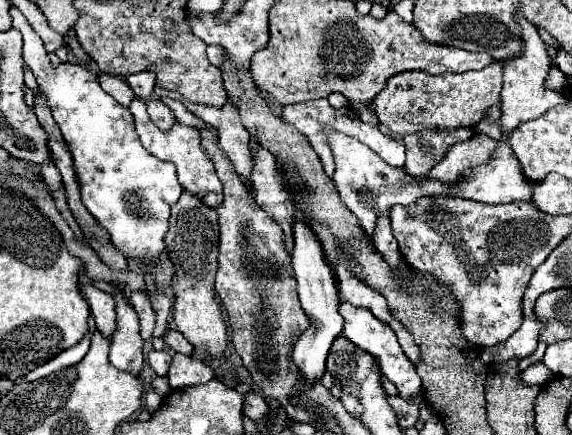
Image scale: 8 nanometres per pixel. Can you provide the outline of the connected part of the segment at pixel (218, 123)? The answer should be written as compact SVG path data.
M187 101L185 107L219 131L221 149L231 159L239 177L247 179L253 169L251 151L249 151L249 131L241 125L241 117L237 117L237 109L233 109L233 105L229 103L225 103L221 109L213 109L207 105L193 105L191 101Z

